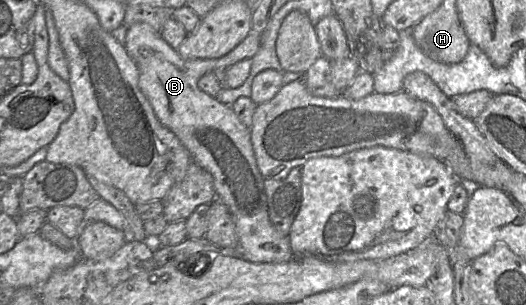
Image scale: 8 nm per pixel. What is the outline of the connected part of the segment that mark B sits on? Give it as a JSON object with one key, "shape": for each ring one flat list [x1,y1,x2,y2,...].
{"shape":[[136,23,127,28,124,47,138,67,138,86,149,100,156,117,185,146,194,163,212,175,216,198,225,203,235,223,238,248,241,251,242,258,254,263,276,263,292,259,293,254,288,236,281,234,269,218,263,185,264,177,256,165,250,129,239,120,231,106,220,102,217,98,203,92,198,87,198,80,204,74,215,70,224,71,238,61,251,59,260,47,260,34,249,34,233,50,222,57,187,59,172,48,153,27,145,23]]}

